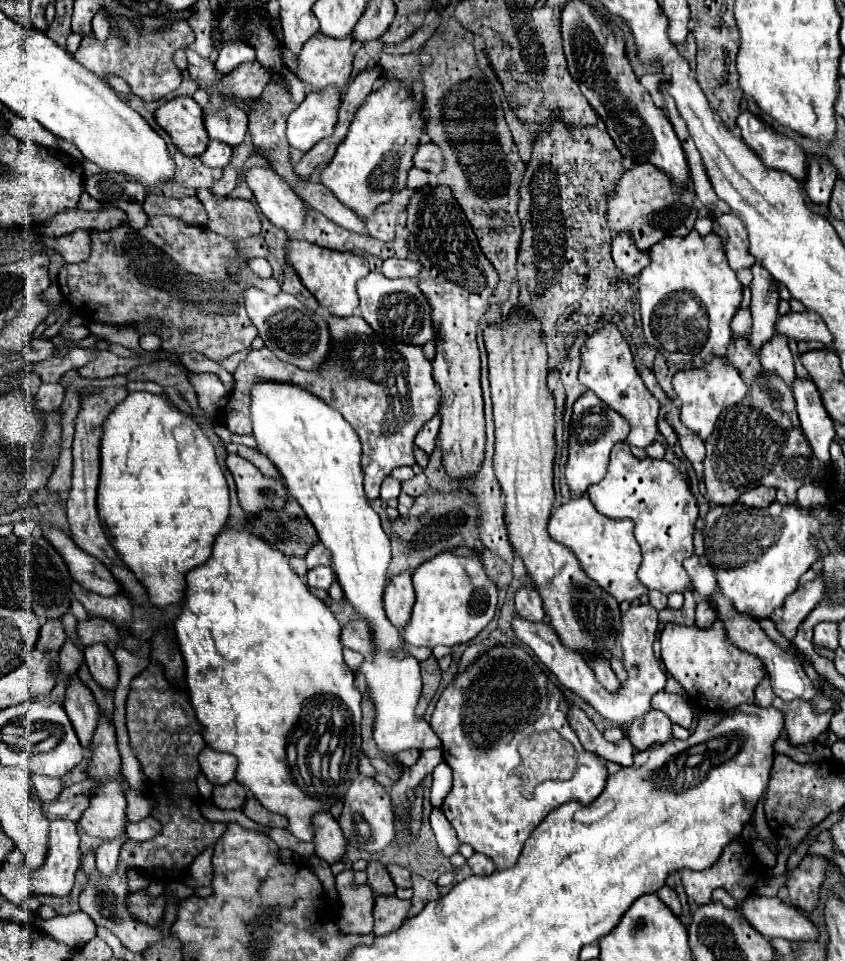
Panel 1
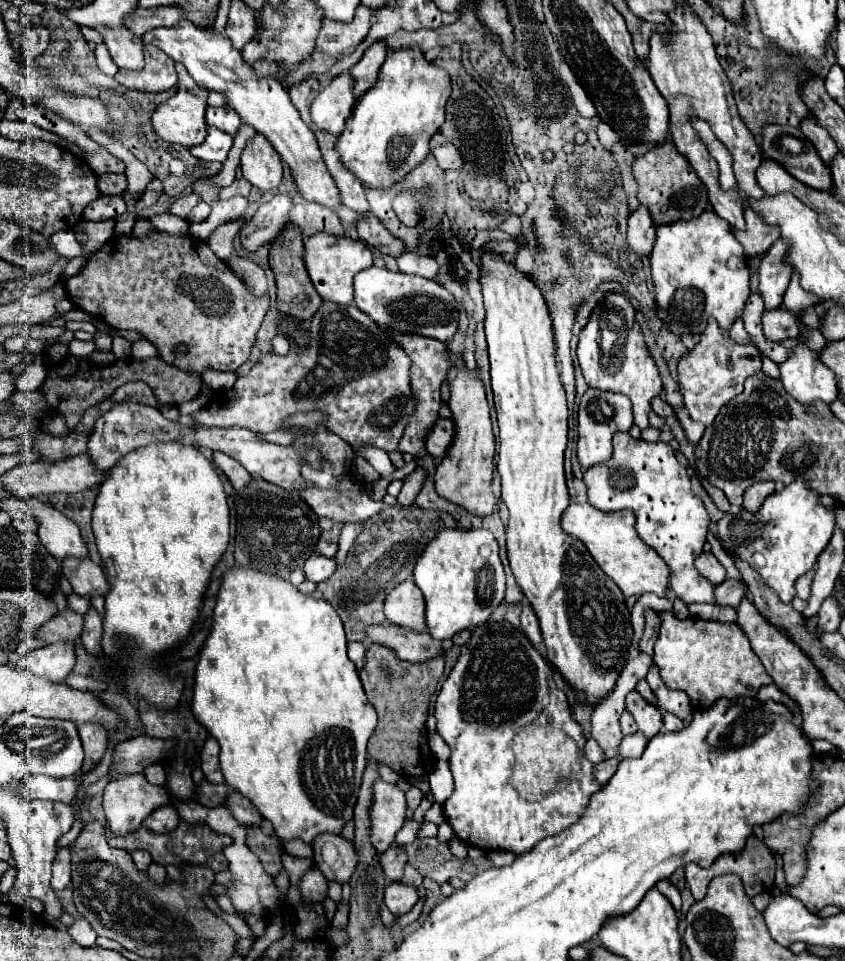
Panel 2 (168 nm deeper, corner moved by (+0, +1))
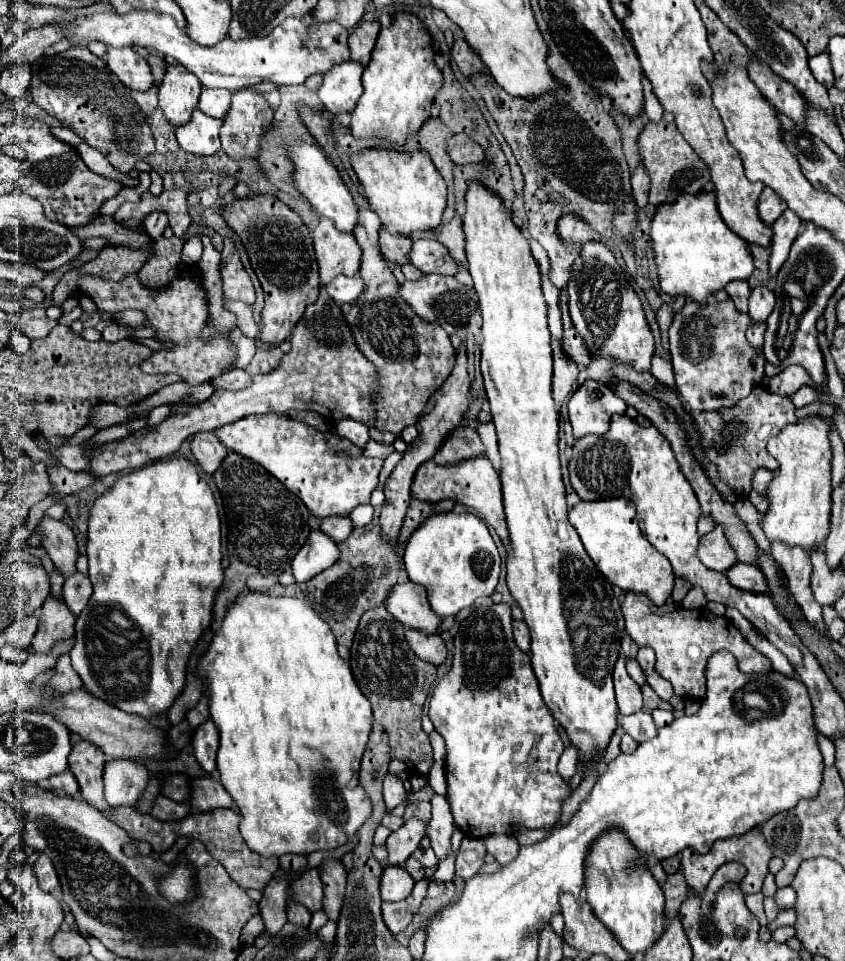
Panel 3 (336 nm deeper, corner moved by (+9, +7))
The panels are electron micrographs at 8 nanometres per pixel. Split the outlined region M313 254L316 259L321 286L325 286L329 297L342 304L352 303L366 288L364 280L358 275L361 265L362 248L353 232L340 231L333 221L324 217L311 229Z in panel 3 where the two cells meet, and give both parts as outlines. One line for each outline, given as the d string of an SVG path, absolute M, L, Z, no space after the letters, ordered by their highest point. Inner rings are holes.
M324 217L310 230L321 286L331 284L339 275L358 275L362 248L353 232L340 231L333 221Z
M339 275L331 284L325 285L329 297L333 297L340 305L352 303L365 288L364 280L359 275L353 277Z

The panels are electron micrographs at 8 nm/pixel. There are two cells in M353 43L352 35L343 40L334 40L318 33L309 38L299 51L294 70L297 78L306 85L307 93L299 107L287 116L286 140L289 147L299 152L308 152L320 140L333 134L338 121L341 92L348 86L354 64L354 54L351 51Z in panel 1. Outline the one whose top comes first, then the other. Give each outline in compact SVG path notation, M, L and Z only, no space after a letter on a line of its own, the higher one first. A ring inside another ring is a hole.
M321 33L309 38L303 45L297 56L297 64L294 70L297 78L307 87L307 90L315 93L325 91L327 87L335 87L337 91L343 92L348 86L349 76L351 76L352 65L354 64L354 54L351 45L354 43L352 35L343 40L334 40Z
M335 87L315 93L307 90L299 107L286 119L286 140L289 147L308 152L320 140L333 134L338 121L341 92Z

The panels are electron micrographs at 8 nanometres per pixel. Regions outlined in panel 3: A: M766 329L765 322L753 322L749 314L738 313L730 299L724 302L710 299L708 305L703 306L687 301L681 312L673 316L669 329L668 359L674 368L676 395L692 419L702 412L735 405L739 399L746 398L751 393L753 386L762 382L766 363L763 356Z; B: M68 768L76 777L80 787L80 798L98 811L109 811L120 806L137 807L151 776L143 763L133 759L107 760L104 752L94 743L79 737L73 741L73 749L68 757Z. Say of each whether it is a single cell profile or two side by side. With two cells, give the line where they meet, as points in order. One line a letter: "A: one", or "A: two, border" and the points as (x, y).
A: two, border (753, 322), (745, 329), (744, 334), (747, 342), (762, 354)
B: two, border (107, 760), (102, 771), (102, 796), (103, 800), (112, 808)

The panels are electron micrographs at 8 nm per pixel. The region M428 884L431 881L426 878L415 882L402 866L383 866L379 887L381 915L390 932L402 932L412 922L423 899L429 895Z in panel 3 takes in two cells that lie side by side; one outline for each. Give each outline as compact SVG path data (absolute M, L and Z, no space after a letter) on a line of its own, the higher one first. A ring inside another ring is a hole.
M383 866L380 881L382 902L400 902L407 899L415 887L415 881L402 866Z
M423 878L421 881L415 882L412 894L404 901L381 903L383 923L386 923L390 932L393 934L402 932L412 922L412 918L420 908L423 899L429 895L429 892L426 892L428 884L431 884L431 881Z

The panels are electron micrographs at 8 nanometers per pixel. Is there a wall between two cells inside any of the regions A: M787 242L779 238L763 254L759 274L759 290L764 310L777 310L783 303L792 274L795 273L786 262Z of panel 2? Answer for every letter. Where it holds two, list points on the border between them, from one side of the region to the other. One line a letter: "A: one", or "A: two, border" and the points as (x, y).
A: one

